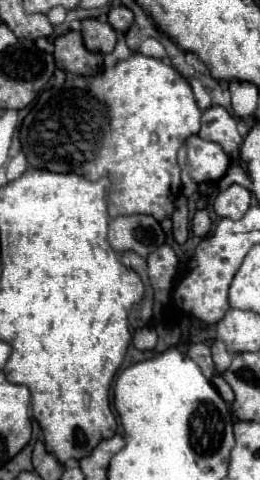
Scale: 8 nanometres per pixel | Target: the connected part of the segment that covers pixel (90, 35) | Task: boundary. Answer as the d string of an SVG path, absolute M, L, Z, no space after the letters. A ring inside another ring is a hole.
M83 19L81 21L83 43L93 53L111 53L117 41L117 33L109 23L101 23L97 19Z

